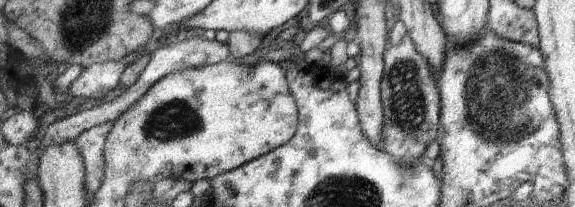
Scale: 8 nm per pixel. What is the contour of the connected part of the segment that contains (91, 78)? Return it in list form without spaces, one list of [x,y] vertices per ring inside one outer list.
[[[133,53],[118,61],[105,61],[83,69],[79,78],[70,86],[73,96],[82,98],[100,98],[108,90],[120,87],[121,76],[127,66],[137,60],[137,53]]]

